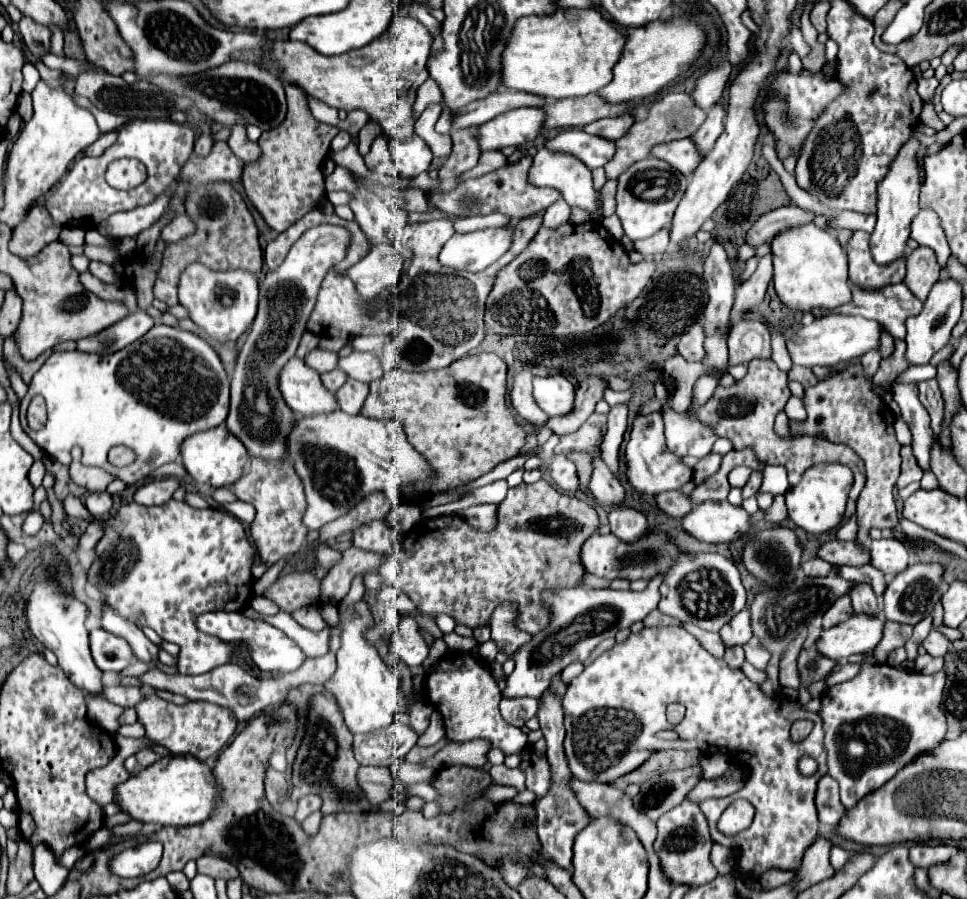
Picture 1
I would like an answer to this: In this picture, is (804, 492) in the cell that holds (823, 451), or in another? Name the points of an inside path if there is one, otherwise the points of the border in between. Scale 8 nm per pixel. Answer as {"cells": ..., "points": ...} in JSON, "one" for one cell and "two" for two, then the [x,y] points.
{"cells":"two","points":[[791,488],[795,488],[800,483],[800,480],[802,479],[804,472],[808,468],[815,467],[816,464],[840,463],[847,467]]}

